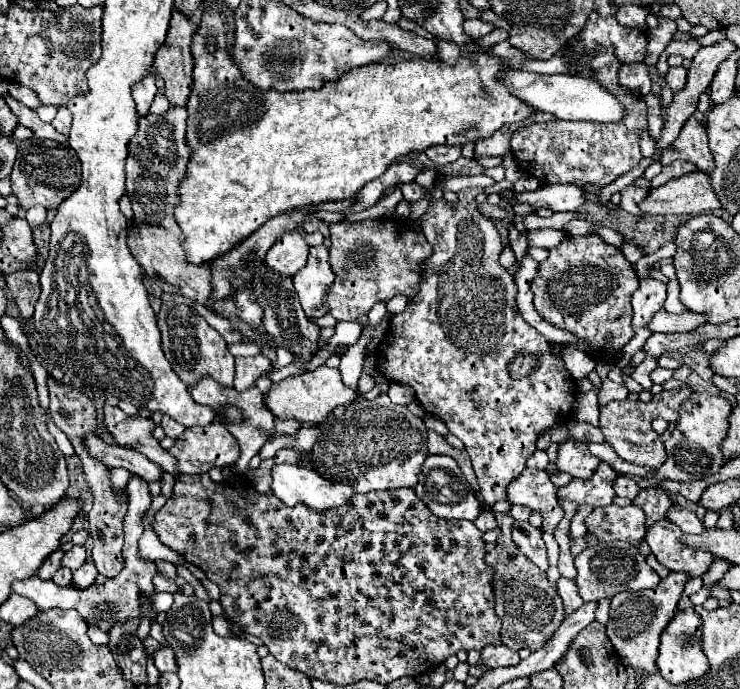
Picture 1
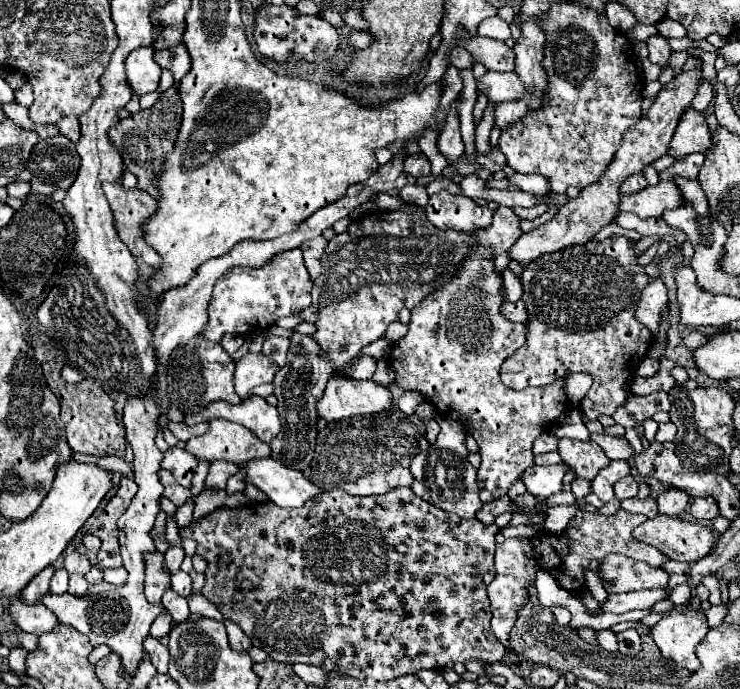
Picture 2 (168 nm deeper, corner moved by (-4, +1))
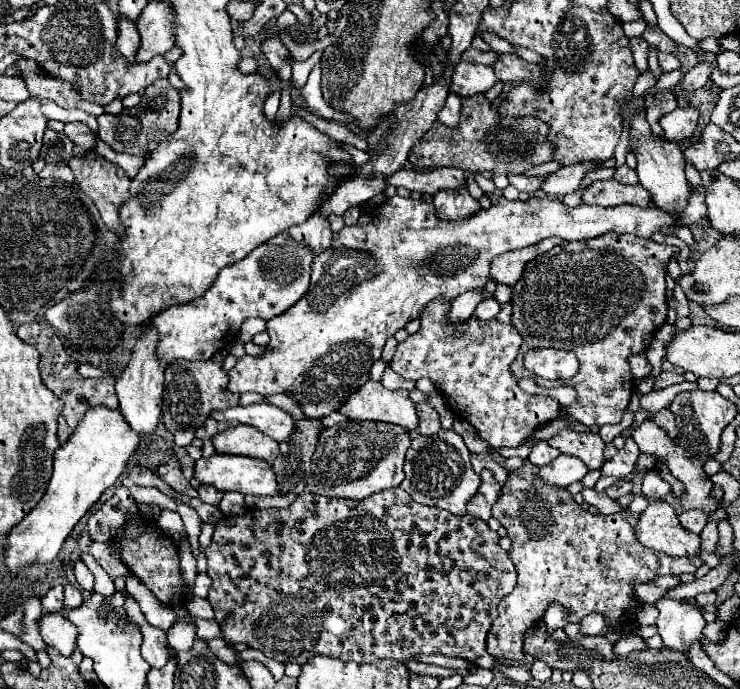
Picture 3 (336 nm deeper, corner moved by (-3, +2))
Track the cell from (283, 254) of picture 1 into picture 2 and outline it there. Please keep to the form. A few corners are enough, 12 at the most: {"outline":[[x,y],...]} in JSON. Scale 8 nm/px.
{"outline":[[302,251],[214,285],[202,335],[266,331],[310,305]]}

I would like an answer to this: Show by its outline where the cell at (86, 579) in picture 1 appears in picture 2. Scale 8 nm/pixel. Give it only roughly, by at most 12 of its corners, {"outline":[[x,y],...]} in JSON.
{"outline":[[70,575],[68,593],[82,597],[88,591],[84,575]]}

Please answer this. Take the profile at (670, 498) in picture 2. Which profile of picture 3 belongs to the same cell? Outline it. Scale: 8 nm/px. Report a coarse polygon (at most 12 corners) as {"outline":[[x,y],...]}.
{"outline":[[649,470],[643,478],[645,498],[667,498],[671,486]]}

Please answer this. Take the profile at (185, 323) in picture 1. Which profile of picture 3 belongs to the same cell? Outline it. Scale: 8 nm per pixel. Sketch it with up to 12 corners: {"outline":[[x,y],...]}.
{"outline":[[223,352],[165,368],[167,432],[239,404]]}

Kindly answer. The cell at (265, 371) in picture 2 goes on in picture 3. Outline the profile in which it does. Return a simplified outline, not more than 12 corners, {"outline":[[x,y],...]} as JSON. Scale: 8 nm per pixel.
{"outline":[[393,196],[313,258],[231,392],[323,420],[425,306],[545,238],[671,232],[631,204],[505,200],[441,220]]}

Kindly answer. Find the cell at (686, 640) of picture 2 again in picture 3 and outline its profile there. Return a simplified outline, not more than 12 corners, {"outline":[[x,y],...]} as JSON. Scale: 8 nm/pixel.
{"outline":[[661,598],[657,632],[687,652],[703,638],[705,618],[691,600]]}

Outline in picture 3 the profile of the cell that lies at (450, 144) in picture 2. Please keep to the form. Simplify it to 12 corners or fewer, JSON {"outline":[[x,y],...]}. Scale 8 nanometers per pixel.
{"outline":[[449,94],[439,120],[451,128],[459,124],[461,98]]}

